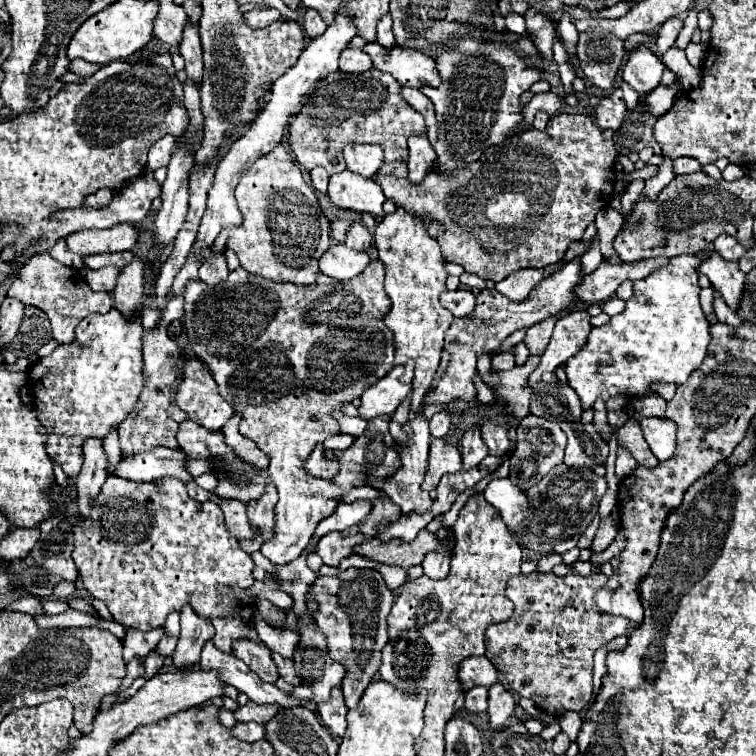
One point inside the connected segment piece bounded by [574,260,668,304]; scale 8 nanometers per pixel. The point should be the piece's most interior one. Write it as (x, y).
(597, 287)

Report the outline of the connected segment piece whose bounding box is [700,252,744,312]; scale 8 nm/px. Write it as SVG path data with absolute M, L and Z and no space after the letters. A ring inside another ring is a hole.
M712 252L700 266L700 274L706 274L712 286L722 294L726 304L736 312L738 296L742 296L744 274L738 270L736 262L722 260L718 252Z

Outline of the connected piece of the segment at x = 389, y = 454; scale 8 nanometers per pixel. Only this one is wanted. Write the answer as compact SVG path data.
M376 416L374 420L368 420L366 432L354 440L354 444L348 450L325 450L326 457L335 457L339 463L338 476L334 482L344 490L352 490L358 484L366 484L366 478L382 478L388 474L394 474L400 464L400 454L396 450L396 440L388 432L388 416Z

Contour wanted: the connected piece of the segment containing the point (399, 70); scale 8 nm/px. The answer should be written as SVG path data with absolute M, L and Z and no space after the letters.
M370 42L362 50L370 54L376 70L392 74L402 86L420 88L422 84L438 84L438 70L434 58L414 46L406 44L386 50L378 42Z

